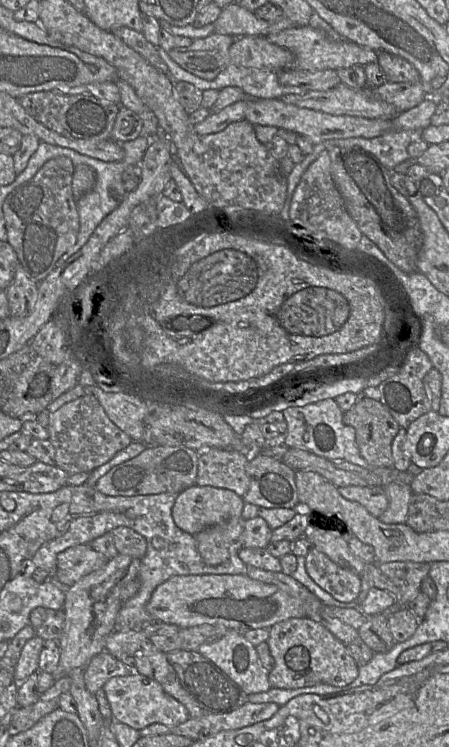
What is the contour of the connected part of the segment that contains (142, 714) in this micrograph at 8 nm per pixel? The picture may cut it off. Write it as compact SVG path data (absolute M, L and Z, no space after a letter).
M138 673L128 676L117 676L109 679L103 686L115 721L129 727L142 730L159 723L166 726L177 726L186 722L190 716L185 706L167 694L162 686L153 679Z

